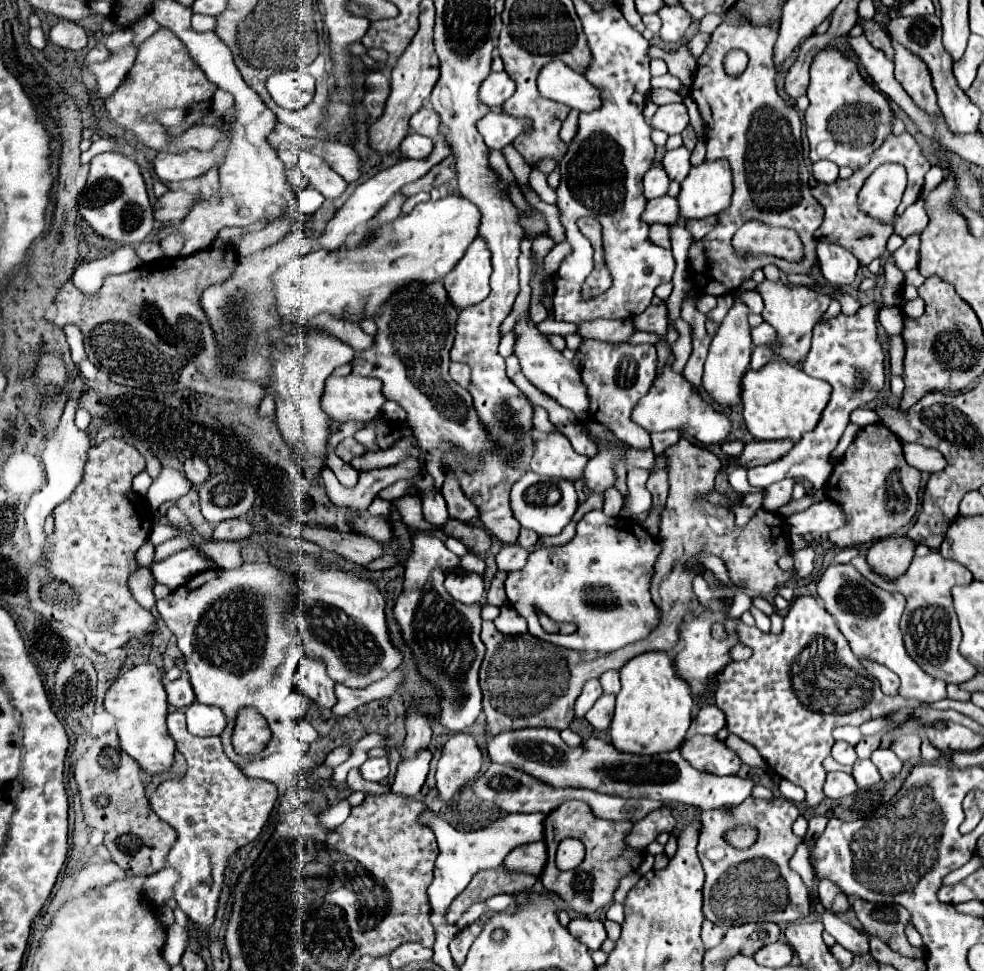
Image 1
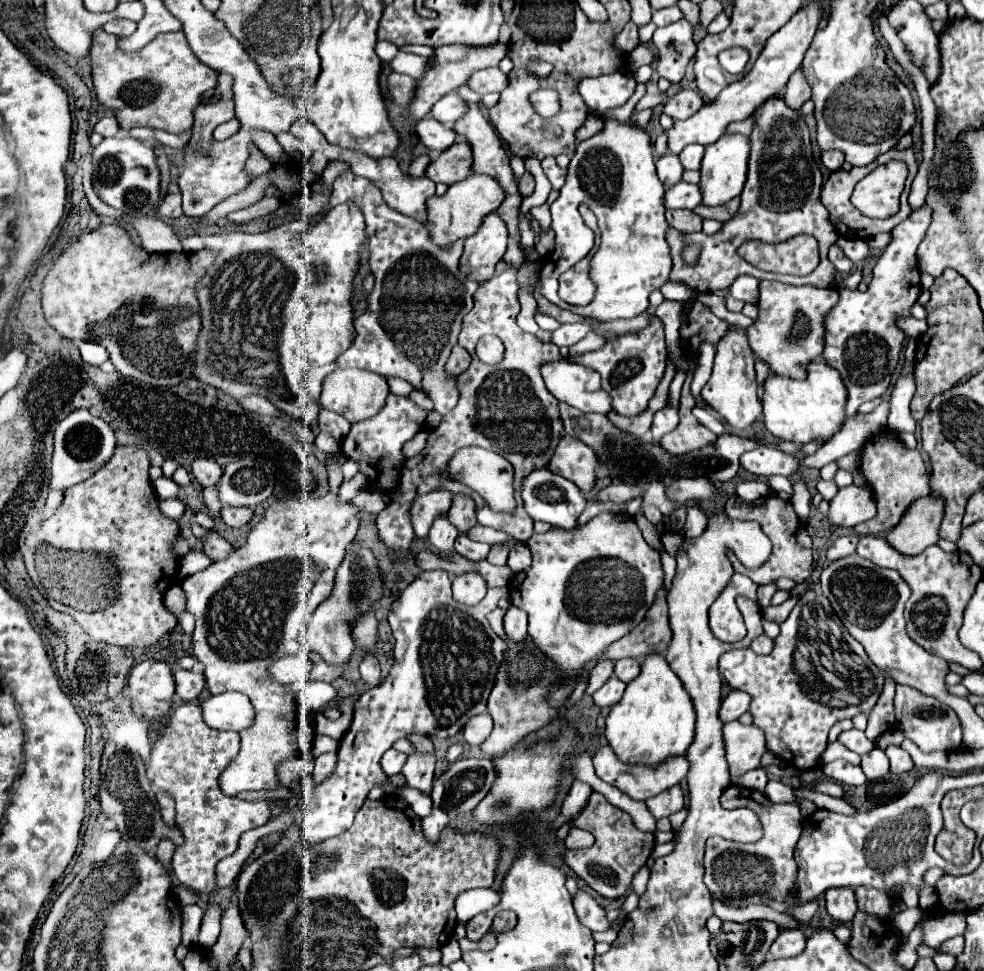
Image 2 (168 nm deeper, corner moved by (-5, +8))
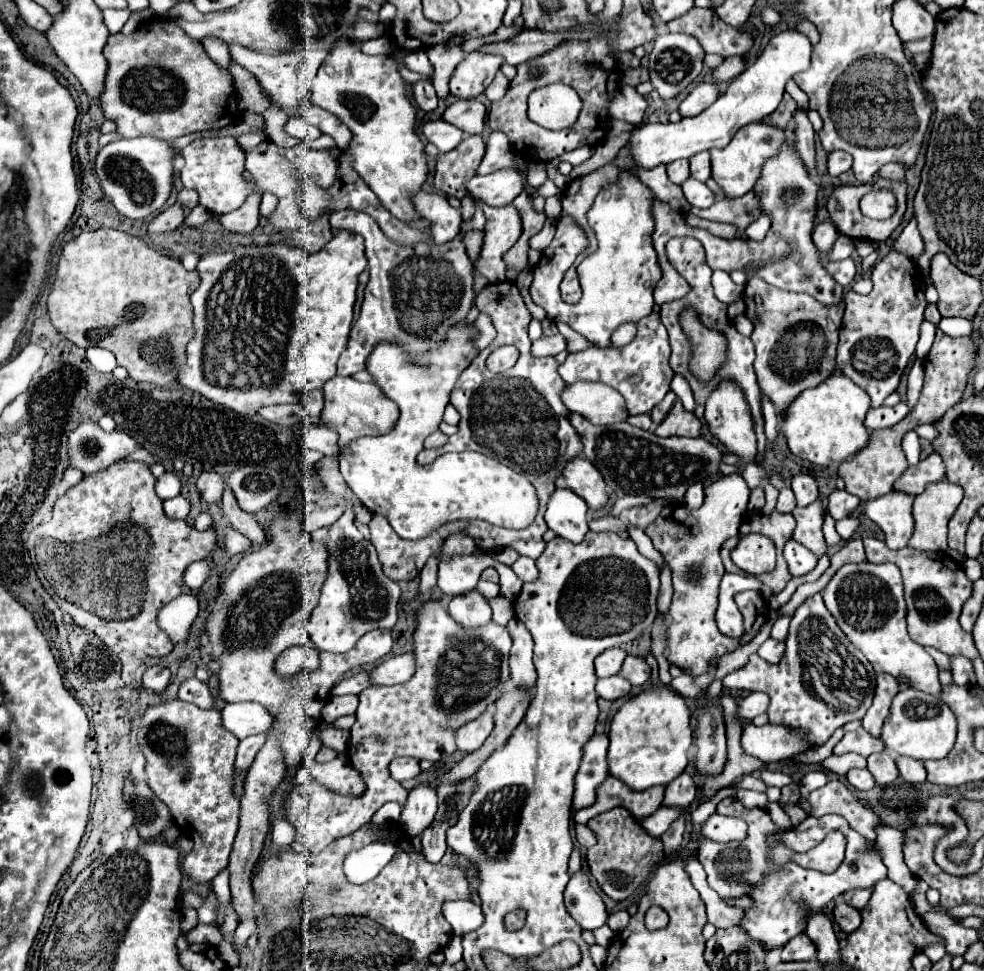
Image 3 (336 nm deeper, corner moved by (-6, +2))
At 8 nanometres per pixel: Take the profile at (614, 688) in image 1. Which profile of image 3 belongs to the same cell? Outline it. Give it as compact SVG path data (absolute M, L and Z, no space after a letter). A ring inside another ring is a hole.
M626 656L620 674L624 674L632 686L642 686L650 678L650 666L642 656Z

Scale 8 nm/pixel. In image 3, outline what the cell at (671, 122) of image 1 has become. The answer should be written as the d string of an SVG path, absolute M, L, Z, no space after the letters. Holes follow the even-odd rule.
M702 82L680 104L680 114L682 116L696 116L696 114L704 112L710 104L714 104L718 96L720 96L720 90L718 90L716 82Z

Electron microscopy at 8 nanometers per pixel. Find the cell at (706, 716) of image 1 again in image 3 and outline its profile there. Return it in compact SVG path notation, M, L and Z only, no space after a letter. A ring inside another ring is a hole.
M752 692L752 694L748 694L748 696L742 698L742 704L738 706L738 714L742 718L750 718L752 720L758 714L764 714L766 708L768 708L768 704L770 704L768 694L764 694L764 692Z

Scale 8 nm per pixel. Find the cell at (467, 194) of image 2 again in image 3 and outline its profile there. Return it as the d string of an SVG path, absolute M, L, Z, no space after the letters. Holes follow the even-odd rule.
M502 168L486 176L474 176L468 190L472 198L480 198L490 206L506 206L524 190L524 174L516 168Z

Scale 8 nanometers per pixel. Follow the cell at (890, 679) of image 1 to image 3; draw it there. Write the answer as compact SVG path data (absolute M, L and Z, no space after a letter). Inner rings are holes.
M902 688L892 700L880 740L886 750L896 752L898 756L908 756L914 760L940 760L948 756L956 742L956 716L936 696L914 688Z

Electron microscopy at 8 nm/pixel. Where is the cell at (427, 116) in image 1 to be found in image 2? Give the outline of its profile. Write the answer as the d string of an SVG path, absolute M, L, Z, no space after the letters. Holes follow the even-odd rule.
M455 92L443 96L433 108L431 108L431 116L435 120L439 120L441 124L447 124L447 126L453 126L453 122L463 116L463 110L467 110L467 104L461 96L457 96Z

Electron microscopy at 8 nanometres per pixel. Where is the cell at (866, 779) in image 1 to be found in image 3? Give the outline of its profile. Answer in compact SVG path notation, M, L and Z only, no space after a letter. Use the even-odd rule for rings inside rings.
M888 752L868 756L868 770L872 772L872 776L878 784L892 784L898 778L896 760Z

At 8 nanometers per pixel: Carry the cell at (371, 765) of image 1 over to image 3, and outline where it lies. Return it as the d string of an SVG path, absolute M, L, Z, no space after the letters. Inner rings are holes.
M396 758L392 760L390 764L390 774L394 780L398 782L406 782L406 780L412 780L420 774L420 764L416 758Z

